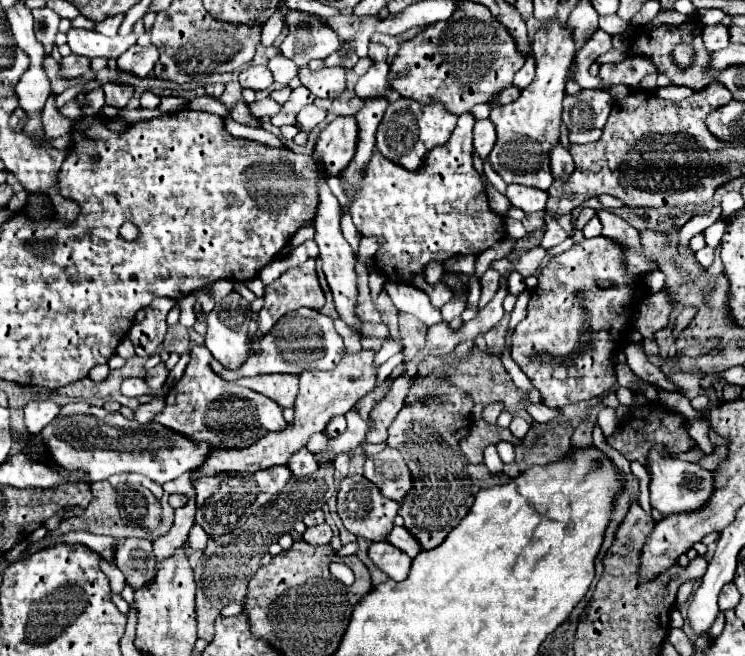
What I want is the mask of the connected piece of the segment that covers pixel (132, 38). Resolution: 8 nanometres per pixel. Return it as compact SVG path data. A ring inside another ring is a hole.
M139 19L128 36L102 36L94 30L82 30L82 28L70 28L66 36L68 36L68 46L74 54L88 56L88 58L96 58L96 56L118 58L132 44L137 43L139 35L144 31L143 19Z

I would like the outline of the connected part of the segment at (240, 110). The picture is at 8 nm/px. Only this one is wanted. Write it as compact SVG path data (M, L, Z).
M238 102L238 104L232 108L230 116L232 116L232 120L236 120L236 122L240 122L240 124L244 124L244 126L260 128L258 118L256 118L256 116L252 116L252 112L248 112L248 106L246 106L244 102Z

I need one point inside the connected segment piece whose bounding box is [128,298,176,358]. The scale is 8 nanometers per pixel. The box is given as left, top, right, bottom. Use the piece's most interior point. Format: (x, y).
(148, 335)

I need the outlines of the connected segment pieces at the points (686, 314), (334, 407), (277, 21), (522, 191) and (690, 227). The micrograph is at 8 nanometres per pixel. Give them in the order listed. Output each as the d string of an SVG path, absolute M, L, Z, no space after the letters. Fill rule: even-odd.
M692 307L691 309L683 309L677 317L676 328L678 330L683 330L690 326L692 318L696 314L696 308Z
M362 350L358 354L346 354L342 362L328 372L304 372L300 374L300 392L294 404L294 424L288 424L280 432L268 432L260 440L256 440L252 446L246 448L228 448L228 450L216 450L212 452L212 458L204 462L204 466L192 474L192 480L196 476L212 476L216 472L236 472L236 474L252 474L258 470L272 468L276 464L288 464L294 452L300 448L306 448L308 440L324 432L324 426L338 414L346 414L362 396L366 396L378 380L378 368L374 364L374 350Z
M277 8L277 11L274 12L272 17L263 26L261 44L264 47L272 47L274 41L281 33L283 26L281 11Z
M510 184L506 190L506 196L512 202L512 206L524 210L526 214L542 212L546 206L546 200L548 200L546 190L536 190L536 188L518 186L518 184Z
M716 206L712 212L706 212L706 214L702 214L702 216L694 216L694 218L690 218L690 220L682 226L684 234L680 236L680 244L686 248L688 242L690 242L690 238L696 236L698 232L704 232L704 230L706 230L718 216L720 216L720 206Z

